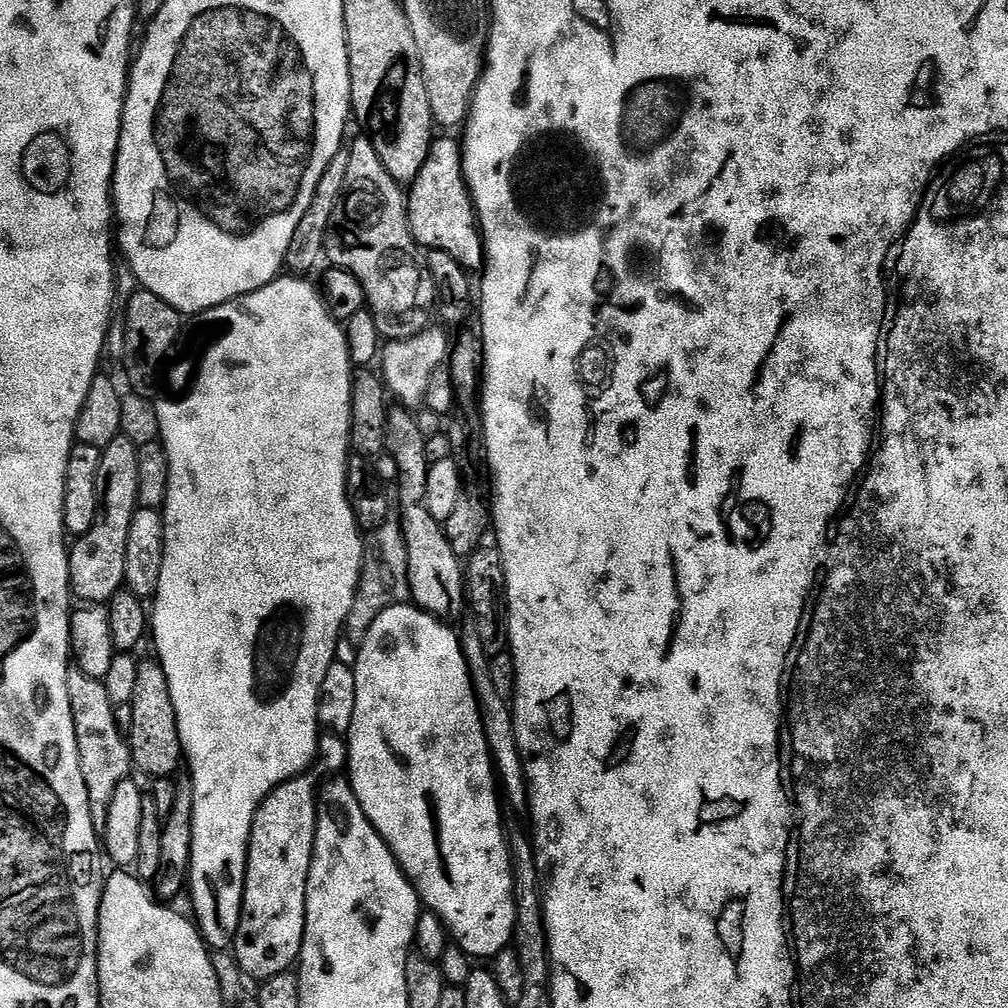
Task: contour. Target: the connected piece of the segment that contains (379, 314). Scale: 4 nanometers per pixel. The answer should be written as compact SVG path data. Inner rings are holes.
M367 135L360 137L347 145L348 161L346 162L346 178L344 179L344 194L341 196L332 215L330 226L324 239L324 256L327 263L334 268L346 270L358 278L364 291L364 303L374 318L374 326L378 326L381 337L385 341L405 340L429 327L434 316L434 293L432 279L426 267L422 249L417 244L414 234L408 225L408 205L406 192L401 185L386 174L386 166L378 158L371 139Z

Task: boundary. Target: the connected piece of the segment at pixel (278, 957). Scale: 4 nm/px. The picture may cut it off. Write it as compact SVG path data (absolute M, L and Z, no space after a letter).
M291 783L278 786L254 814L248 839L244 901L234 945L236 964L245 977L259 982L289 971L300 959L306 926L306 886L312 865L310 834L296 816Z

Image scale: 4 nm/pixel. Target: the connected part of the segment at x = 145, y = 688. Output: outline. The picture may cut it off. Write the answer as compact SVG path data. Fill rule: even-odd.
M141 659L137 663L137 678L130 703L132 721L126 724L128 748L132 751L132 762L137 773L145 772L148 778L168 778L182 764L182 749L178 722L174 714L174 702L170 698L170 682L159 659Z

